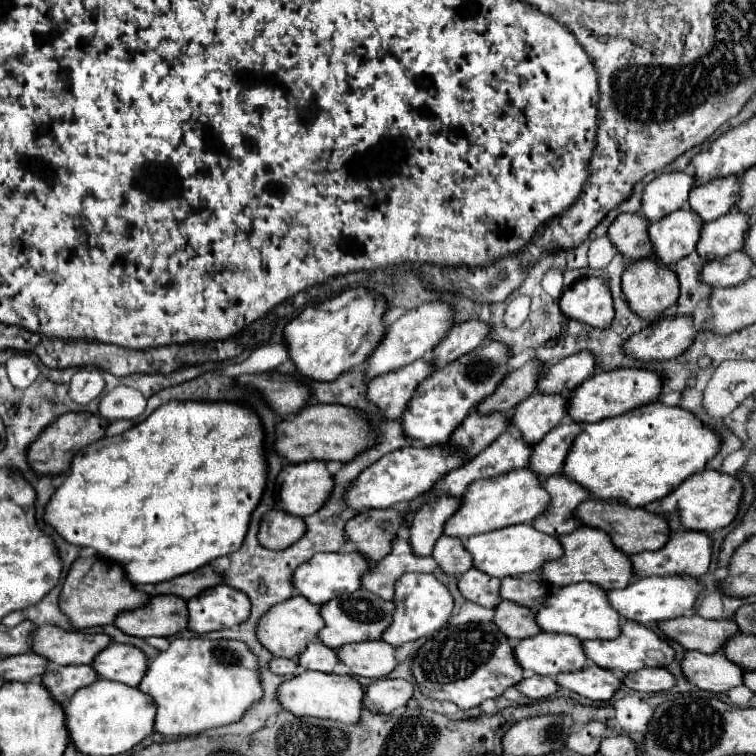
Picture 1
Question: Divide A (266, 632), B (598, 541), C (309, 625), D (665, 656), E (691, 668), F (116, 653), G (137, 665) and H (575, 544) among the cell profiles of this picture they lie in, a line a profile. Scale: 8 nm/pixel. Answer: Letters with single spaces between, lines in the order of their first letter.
A C
B H
D
E
F G

